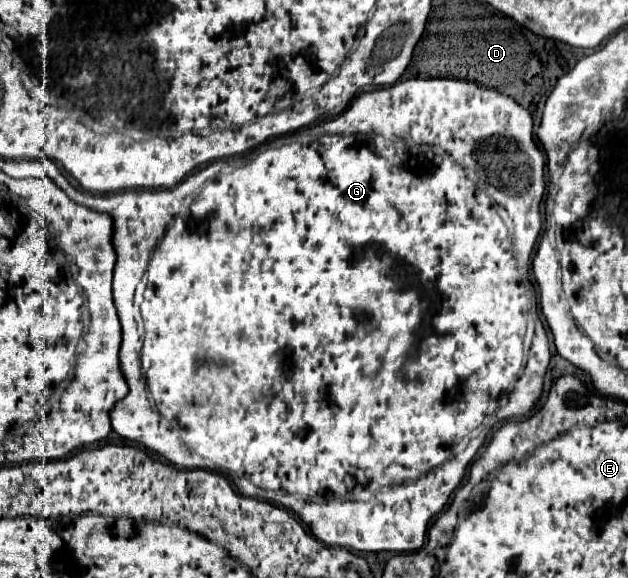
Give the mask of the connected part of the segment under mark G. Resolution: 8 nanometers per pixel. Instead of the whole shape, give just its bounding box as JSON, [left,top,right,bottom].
[66,78,551,552]

